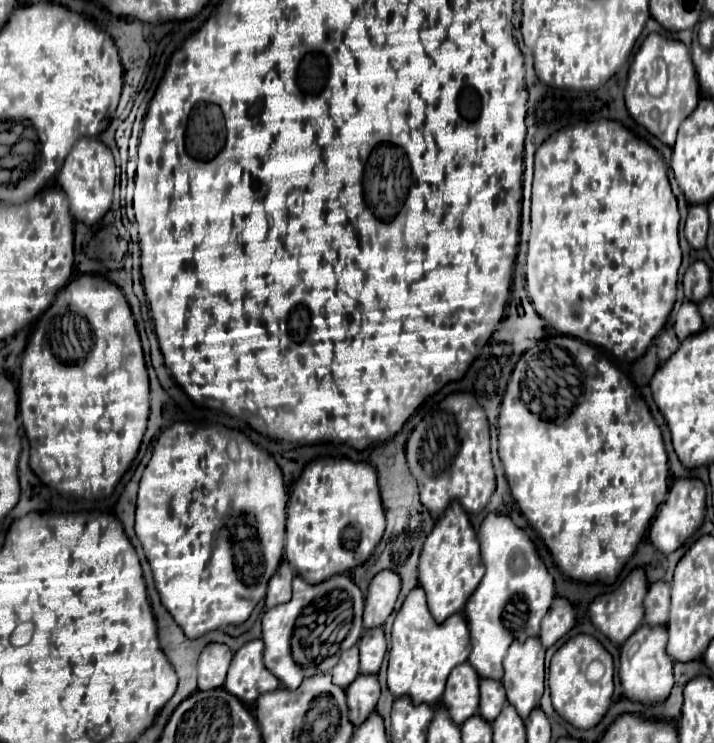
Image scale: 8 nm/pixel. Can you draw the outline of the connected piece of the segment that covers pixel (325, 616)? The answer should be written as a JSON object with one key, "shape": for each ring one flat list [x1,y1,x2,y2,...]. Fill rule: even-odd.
{"shape":[[336,574,320,584,308,584,296,576,292,582,292,600,266,610,262,616,266,668,280,680,284,688,298,688,304,676,330,670,336,664,338,654,354,646,364,634,362,610,364,596,348,574],[298,628,302,628,302,656,294,656,292,636]]}

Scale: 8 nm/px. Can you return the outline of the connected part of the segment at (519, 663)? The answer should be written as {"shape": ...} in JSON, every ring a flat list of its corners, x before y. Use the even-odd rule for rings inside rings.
{"shape":[[528,638,524,644,512,644,504,658,502,684,508,702,526,720,530,710,540,706,544,692,544,646,540,638]]}

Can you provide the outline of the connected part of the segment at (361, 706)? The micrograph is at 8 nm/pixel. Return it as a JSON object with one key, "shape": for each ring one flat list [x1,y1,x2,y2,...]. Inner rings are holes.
{"shape":[[360,674,348,688,348,710,350,720,354,726,362,724,368,714,376,708,376,702,380,698,380,684,374,674]]}

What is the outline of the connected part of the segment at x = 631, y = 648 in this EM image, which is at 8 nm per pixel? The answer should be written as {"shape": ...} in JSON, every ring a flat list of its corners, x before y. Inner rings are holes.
{"shape":[[642,624,622,644,622,648,620,648,620,682,622,682,624,694,630,700,662,702,662,700,668,698,668,694,674,686,674,676,672,676,674,660,666,652,666,640,668,640,666,626]]}

